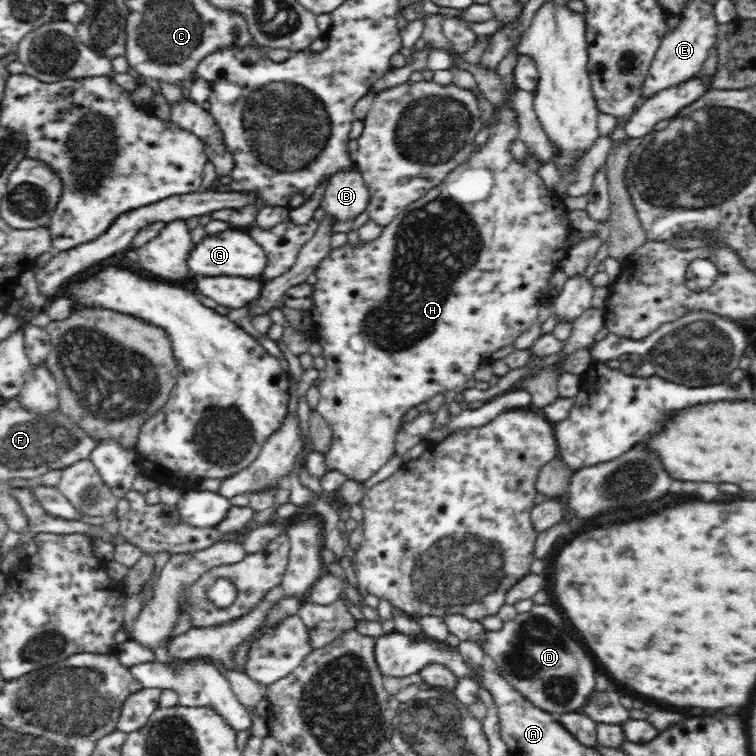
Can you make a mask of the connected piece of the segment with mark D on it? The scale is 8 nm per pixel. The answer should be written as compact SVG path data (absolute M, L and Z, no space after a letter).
M534 604L529 612L518 613L512 620L503 622L502 628L500 628L498 632L495 630L484 630L484 642L482 643L484 653L494 660L499 670L499 674L501 674L512 685L512 687L520 692L520 694L524 695L532 704L534 704L534 706L537 706L553 715L566 714L566 712L582 712L581 709L586 706L586 702L588 702L588 699L592 696L592 692L595 691L596 680L594 680L594 662L590 660L588 652L586 652L586 650L584 650L584 648L582 648L582 646L580 646L580 644L568 634L568 628L566 628L566 624L564 624L560 612L558 612L556 608L552 608L552 606L546 606L546 604Z

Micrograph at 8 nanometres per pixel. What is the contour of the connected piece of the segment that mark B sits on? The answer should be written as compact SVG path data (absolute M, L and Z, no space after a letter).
M344 168L328 178L321 207L337 222L354 221L367 209L368 202L368 187L359 169Z

